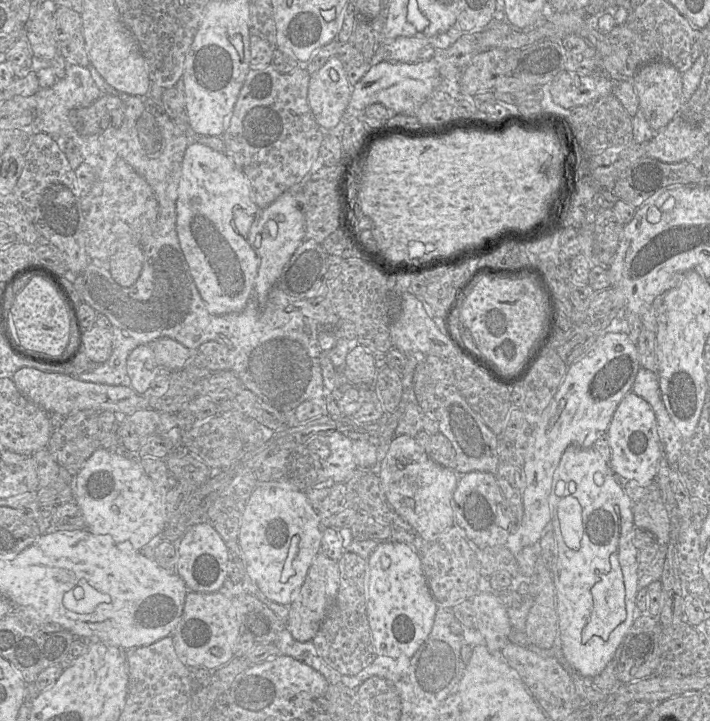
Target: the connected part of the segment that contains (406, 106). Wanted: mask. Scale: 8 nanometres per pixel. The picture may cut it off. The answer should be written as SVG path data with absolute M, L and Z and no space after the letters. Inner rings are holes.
M435 59L405 63L380 61L372 65L366 74L352 87L351 99L344 114L344 120L362 115L373 103L381 103L391 113L415 114L418 107L437 89L440 73Z

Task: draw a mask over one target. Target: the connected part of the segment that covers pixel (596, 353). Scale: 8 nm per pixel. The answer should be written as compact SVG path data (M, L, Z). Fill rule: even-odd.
M604 333L598 336L594 345L580 359L568 366L558 391L534 427L533 444L523 465L526 476L523 492L524 515L520 528L509 535L507 546L511 550L538 544L544 527L552 518L549 495L554 472L563 453L570 445L591 448L600 436L606 434L618 404L627 393L632 392L632 385L640 368L637 344L632 343L625 333Z

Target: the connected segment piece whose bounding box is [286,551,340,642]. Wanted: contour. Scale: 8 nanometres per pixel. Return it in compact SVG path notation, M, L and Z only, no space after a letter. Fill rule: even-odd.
M319 552L310 565L306 579L290 603L286 628L298 641L312 641L327 611L335 601L340 585L339 565L336 560Z

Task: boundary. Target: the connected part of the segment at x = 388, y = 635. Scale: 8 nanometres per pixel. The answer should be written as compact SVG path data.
M381 542L367 559L367 617L374 652L378 656L413 656L427 640L435 620L438 603L434 599L420 556L407 544Z

